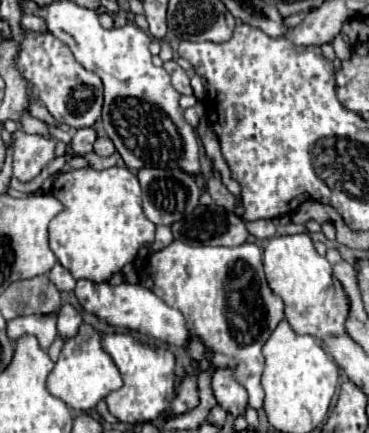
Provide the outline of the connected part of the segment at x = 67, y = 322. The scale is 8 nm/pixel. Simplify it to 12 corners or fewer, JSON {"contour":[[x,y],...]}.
{"contour":[[65,304],[59,310],[57,330],[61,338],[77,334],[81,314]]}

